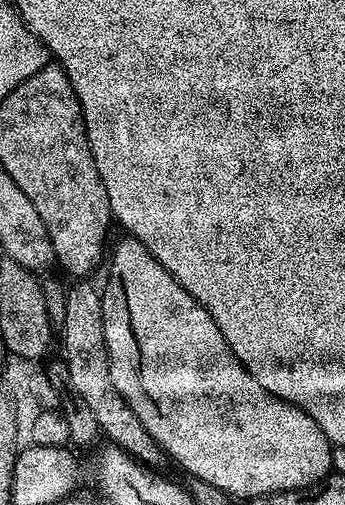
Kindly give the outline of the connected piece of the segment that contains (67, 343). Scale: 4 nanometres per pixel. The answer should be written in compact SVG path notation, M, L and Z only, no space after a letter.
M76 293L74 297L67 294L64 304L64 321L62 323L62 358L67 363L72 391L76 392L89 406L101 434L109 438L115 446L135 456L140 462L149 462L157 454L156 442L148 430L139 421L137 415L128 405L117 386L111 380L107 370L106 356L103 349L102 307L99 293L95 297L86 297Z

